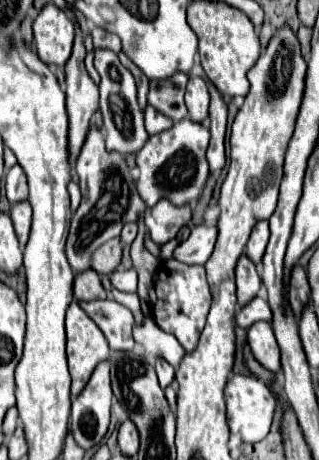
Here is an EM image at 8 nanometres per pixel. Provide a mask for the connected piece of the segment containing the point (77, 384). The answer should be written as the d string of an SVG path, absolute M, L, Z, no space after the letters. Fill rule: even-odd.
M76 300L66 310L66 358L72 376L72 398L82 392L96 364L110 358L104 334Z

